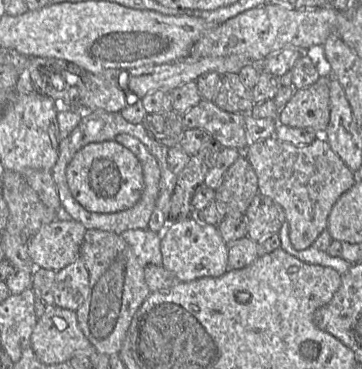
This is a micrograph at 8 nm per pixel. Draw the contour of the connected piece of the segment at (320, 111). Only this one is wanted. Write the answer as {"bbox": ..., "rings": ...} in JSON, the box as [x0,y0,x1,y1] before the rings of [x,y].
{"bbox":[278,76,330,135],"rings":[[[321,76],[313,85],[295,90],[278,113],[278,125],[313,129],[322,135],[330,118],[329,83],[329,76]]]}

